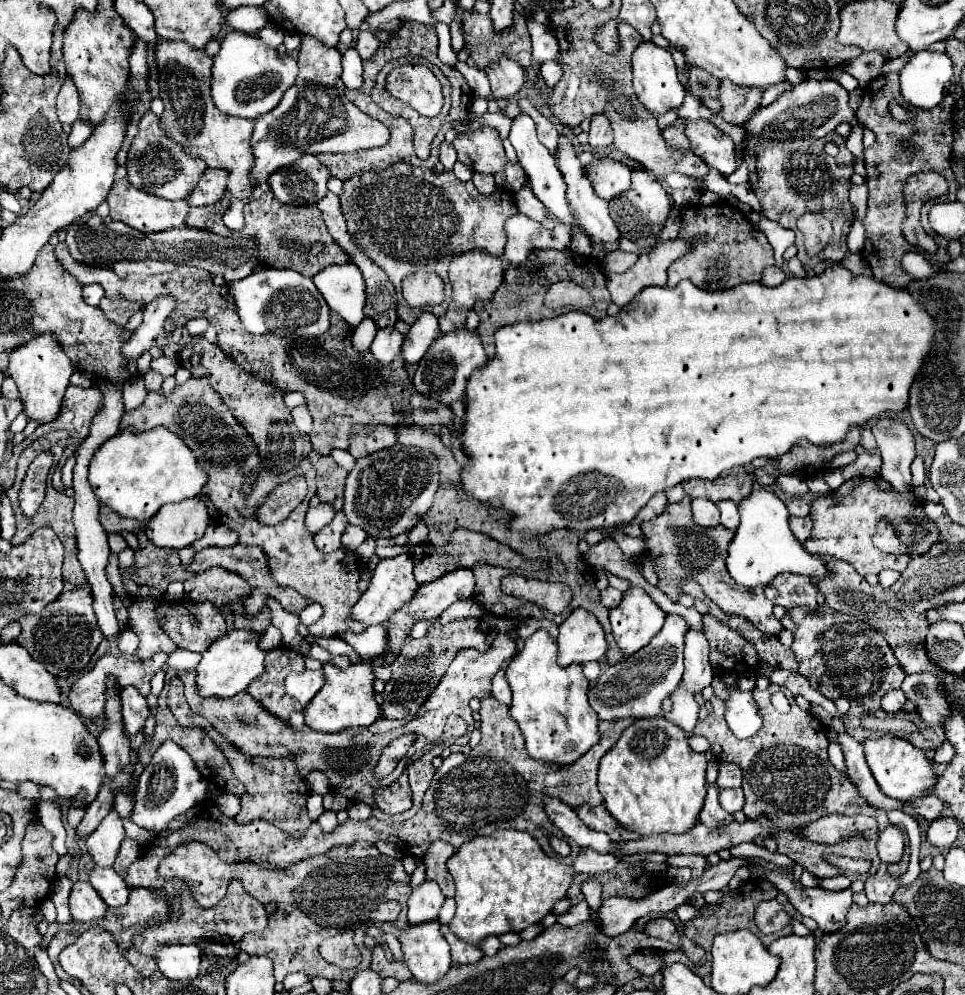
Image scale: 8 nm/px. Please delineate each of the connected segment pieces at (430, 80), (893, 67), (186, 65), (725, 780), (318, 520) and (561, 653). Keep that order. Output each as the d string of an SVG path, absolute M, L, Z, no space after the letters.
M416 62L394 68L388 74L386 90L394 98L410 104L418 114L428 118L438 116L444 104L442 86L434 72L428 66Z
M906 52L902 58L896 58L896 60L886 60L884 66L882 66L882 74L888 74L888 72L898 72L906 62L908 62L910 54Z
M158 40L156 60L160 72L160 98L166 104L166 110L160 118L160 126L168 138L184 148L184 152L202 158L208 168L220 168L228 172L228 192L238 200L248 200L258 186L258 180L252 178L254 154L250 146L250 136L254 122L242 120L236 116L222 114L212 96L210 96L210 78L212 78L212 58L200 48L192 48L186 42L168 42Z
M720 762L720 776L716 780L718 788L740 788L742 786L742 768L738 764Z
M318 504L316 508L308 508L308 514L306 514L306 530L310 534L316 534L332 518L334 518L334 508L330 508L330 504Z
M576 608L562 624L558 634L558 664L562 668L578 662L602 660L608 644L604 638L604 630L594 614L584 608Z

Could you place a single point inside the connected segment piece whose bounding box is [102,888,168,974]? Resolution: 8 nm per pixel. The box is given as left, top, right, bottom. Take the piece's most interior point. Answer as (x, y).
(144, 906)

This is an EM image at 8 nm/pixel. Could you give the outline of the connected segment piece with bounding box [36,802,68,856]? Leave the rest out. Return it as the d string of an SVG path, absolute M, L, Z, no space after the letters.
M38 802L38 818L40 822L54 834L54 840L52 840L52 846L54 850L60 854L60 856L66 856L68 854L68 848L66 848L66 838L68 838L68 832L64 828L64 822L62 822L62 812L48 804L48 802Z

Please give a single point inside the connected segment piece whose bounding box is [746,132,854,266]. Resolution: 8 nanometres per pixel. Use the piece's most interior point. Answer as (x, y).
(790, 177)

